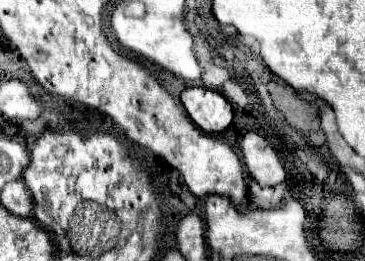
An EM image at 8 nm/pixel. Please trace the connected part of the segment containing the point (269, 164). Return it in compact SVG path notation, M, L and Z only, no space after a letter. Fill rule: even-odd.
M246 133L240 143L240 149L242 149L250 175L262 187L274 187L286 181L284 165L280 163L276 151L268 145L268 141L262 135Z

